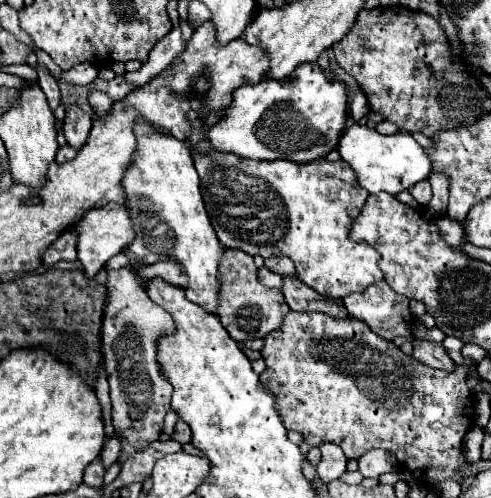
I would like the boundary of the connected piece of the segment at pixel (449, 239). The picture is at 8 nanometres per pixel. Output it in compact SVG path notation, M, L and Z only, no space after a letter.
M447 216L437 218L437 228L441 232L441 238L449 244L449 246L457 246L465 242L465 234L463 234L463 226L459 222L449 220Z

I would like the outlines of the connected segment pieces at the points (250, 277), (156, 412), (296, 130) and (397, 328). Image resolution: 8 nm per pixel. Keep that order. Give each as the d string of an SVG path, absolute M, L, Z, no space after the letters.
M227 248L219 264L219 276L221 276L221 284L219 284L217 314L233 340L245 342L245 340L265 338L269 332L281 326L283 318L289 312L289 306L285 304L285 298L279 290L265 288L257 280L257 268L245 252Z
M175 260L157 262L151 266L145 266L141 270L131 268L119 268L109 274L109 306L103 318L103 330L101 330L101 342L103 342L103 356L105 356L105 372L109 380L109 394L111 394L111 422L115 428L115 434L121 438L121 454L117 458L119 464L123 464L133 454L145 450L151 442L155 442L161 436L163 430L163 418L169 410L169 396L171 390L169 382L165 382L165 376L161 376L161 370L157 368L157 340L165 334L173 334L173 320L163 308L153 304L145 296L143 282L159 276L169 284L187 286L187 276L181 264Z
M301 64L297 68L299 70L295 70L289 80L283 80L283 84L269 78L253 86L237 88L233 92L233 104L227 110L227 118L223 118L219 124L215 124L209 130L207 140L201 142L199 148L203 152L209 152L211 148L215 148L221 152L233 152L241 158L253 158L253 160L283 158L293 162L311 162L335 150L347 122L347 84L323 72L319 64Z
M377 280L373 282L369 288L365 288L359 294L347 296L343 300L347 312L351 318L361 320L367 328L371 328L377 336L385 338L385 340L393 340L397 336L403 338L411 338L411 326L413 326L413 316L409 312L409 300L397 292L393 292L393 288L385 282L385 280Z

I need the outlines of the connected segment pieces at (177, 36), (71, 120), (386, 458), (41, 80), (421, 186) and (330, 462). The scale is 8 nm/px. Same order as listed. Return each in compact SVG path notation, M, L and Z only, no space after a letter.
M179 20L179 24L169 32L169 36L161 38L155 48L149 52L149 60L141 66L139 72L127 72L125 78L129 82L133 82L137 88L147 84L153 76L161 74L165 70L165 66L169 66L173 62L173 58L183 52L185 48L185 40L193 34L193 26L189 20Z
M69 106L67 108L65 120L63 120L63 134L73 148L79 150L85 144L91 126L93 126L91 116L85 110L81 110L79 106Z
M369 450L359 460L359 472L363 478L379 478L385 472L397 472L397 460L393 460L391 452L385 450Z
M37 64L35 70L37 70L37 84L45 92L51 110L55 110L59 106L59 86L57 86L57 80L49 74L49 70L43 64Z
M421 180L419 184L413 184L413 188L409 188L409 192L421 206L426 206L431 200L431 184L429 184L429 180Z
M337 444L321 446L321 462L317 466L317 472L323 482L337 480L345 472L345 466L347 466L345 454L341 452L341 448L337 448Z

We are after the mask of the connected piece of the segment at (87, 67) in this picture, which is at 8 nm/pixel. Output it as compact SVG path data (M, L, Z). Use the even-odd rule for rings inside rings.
M86 62L64 71L61 75L61 80L76 85L87 86L91 84L97 76L98 68Z

